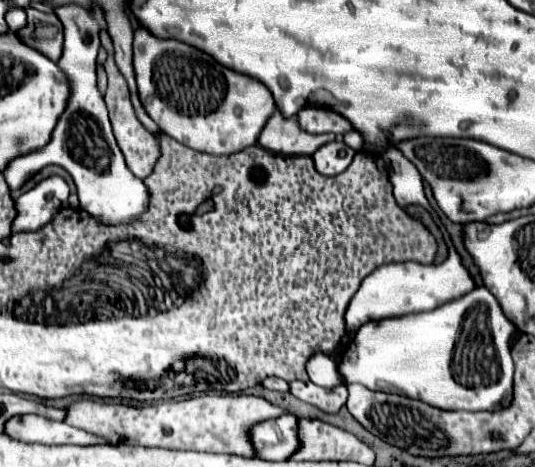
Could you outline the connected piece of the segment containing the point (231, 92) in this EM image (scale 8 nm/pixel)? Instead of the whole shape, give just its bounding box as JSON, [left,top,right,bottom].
[133,27,277,155]

